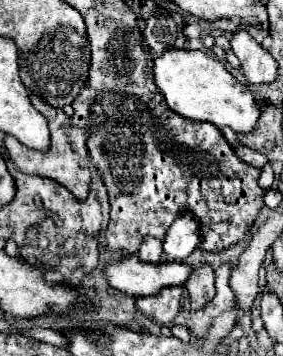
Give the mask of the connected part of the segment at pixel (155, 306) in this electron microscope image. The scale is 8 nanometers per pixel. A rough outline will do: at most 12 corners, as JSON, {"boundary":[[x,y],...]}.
{"boundary":[[163,288],[135,300],[157,324],[171,324],[181,308],[181,288]]}

